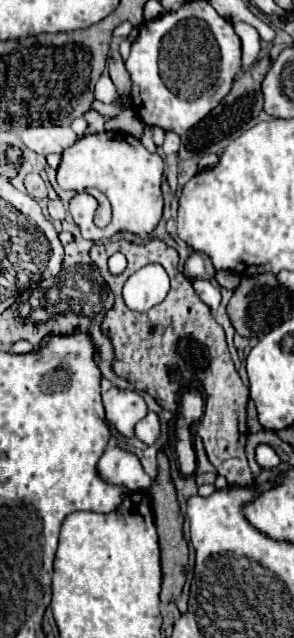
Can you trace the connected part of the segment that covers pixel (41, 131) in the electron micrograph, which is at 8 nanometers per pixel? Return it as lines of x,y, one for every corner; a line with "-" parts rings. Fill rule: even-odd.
38,126
22,132
22,142
36,154
62,154
64,148
72,146
78,136
70,126

